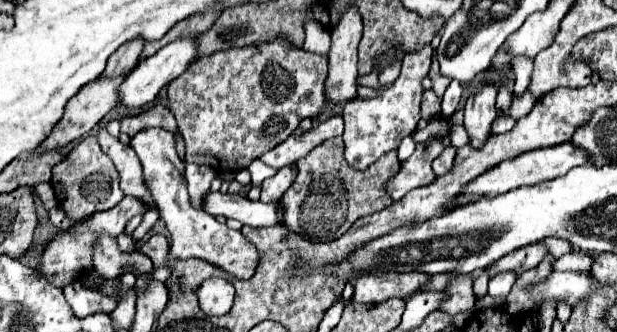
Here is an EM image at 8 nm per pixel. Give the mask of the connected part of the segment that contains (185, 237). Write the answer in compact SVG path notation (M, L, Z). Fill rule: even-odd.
M149 128L131 138L131 148L141 160L145 186L149 186L149 192L153 194L153 200L161 210L161 218L165 220L167 230L171 232L167 260L199 258L223 268L225 272L237 278L251 278L257 266L257 250L243 238L239 230L227 228L225 224L217 222L213 216L205 214L203 210L195 210L189 204L189 194L185 186L185 176L183 176L185 162L179 158L175 150L173 134L169 134L169 130Z

